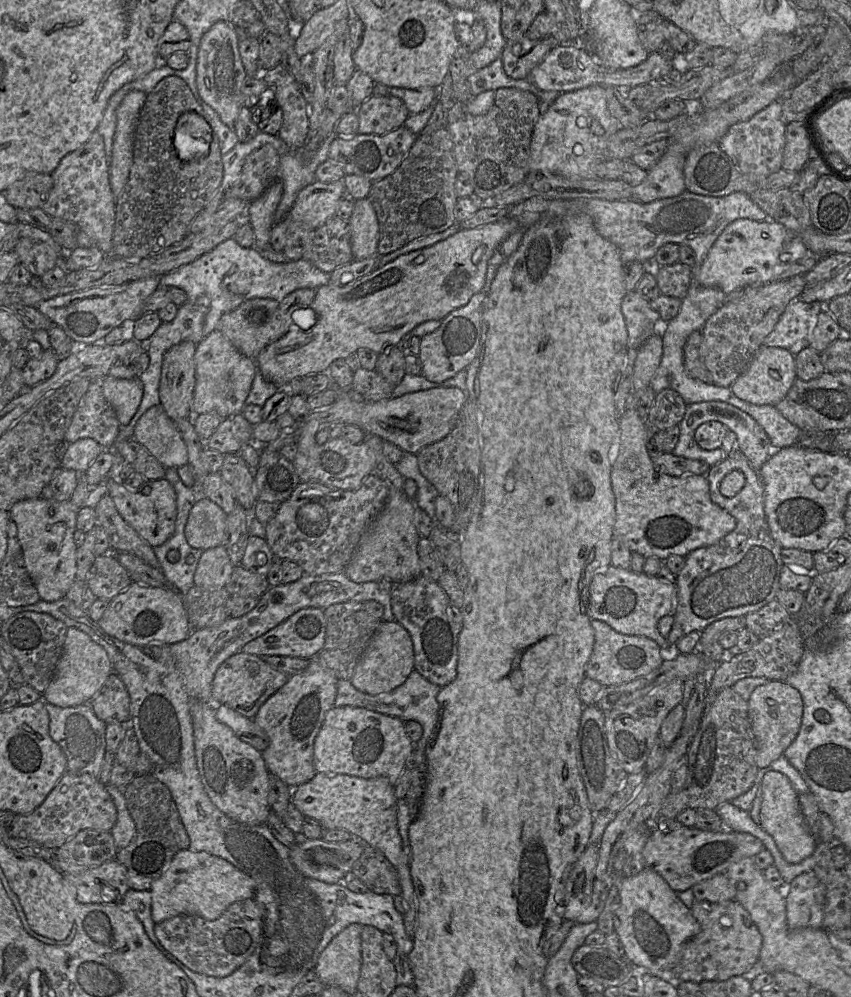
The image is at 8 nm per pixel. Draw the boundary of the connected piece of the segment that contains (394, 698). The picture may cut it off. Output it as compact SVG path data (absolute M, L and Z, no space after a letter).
M413 670L406 681L388 693L378 695L370 695L360 692L351 683L351 680L339 679L337 683L337 696L335 706L353 706L366 708L385 715L395 716L404 722L415 720L421 724L423 734L421 739L415 743L415 747L421 750L425 749L426 743L431 737L437 721L439 705L437 702L437 694L442 687L429 682L419 672Z

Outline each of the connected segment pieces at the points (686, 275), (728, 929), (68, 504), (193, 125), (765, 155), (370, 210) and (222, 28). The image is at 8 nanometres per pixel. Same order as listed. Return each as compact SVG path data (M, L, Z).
M680 262L668 266L653 265L653 267L661 294L682 300L691 284L691 267Z
M736 900L711 903L695 902L692 915L700 924L700 932L682 947L675 967L677 981L726 981L733 976L754 974L759 960L763 937L749 912Z
M30 498L16 502L8 511L17 526L25 568L41 600L54 602L64 598L76 580L76 550L74 541L79 507L70 500Z
M189 111L177 120L173 146L180 160L197 160L207 153L212 137L213 130L205 118Z
M775 100L749 120L732 125L718 144L740 172L755 178L765 178L782 168L786 126L782 117L782 101Z
M368 198L354 202L354 210L349 225L354 260L379 256L377 251L379 224L376 212Z
M220 20L201 37L196 65L199 96L217 112L221 121L232 129L243 106L241 88L247 78L238 44L239 37L235 27L230 22Z

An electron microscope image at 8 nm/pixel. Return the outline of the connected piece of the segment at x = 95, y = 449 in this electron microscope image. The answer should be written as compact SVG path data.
M82 438L70 443L60 460L60 468L84 473L105 449L92 438Z

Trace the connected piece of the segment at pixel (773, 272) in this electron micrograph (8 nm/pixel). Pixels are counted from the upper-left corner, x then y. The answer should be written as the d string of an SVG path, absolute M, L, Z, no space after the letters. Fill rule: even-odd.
M739 218L731 222L714 242L699 268L697 281L702 286L719 289L725 295L753 285L763 285L775 280L785 268L780 255L787 252L792 254L787 264L808 255L802 239L783 224L769 218L762 221Z

